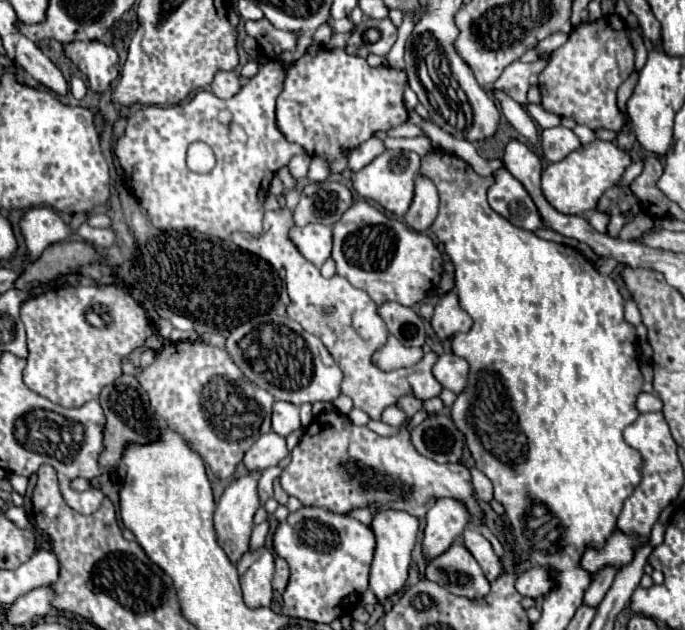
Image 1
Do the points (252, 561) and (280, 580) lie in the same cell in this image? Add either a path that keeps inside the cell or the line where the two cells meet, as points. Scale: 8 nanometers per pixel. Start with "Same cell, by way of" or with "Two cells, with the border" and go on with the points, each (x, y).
Two cells, with the border (275, 593), (273, 591), (271, 581), (275, 572), (276, 556)

